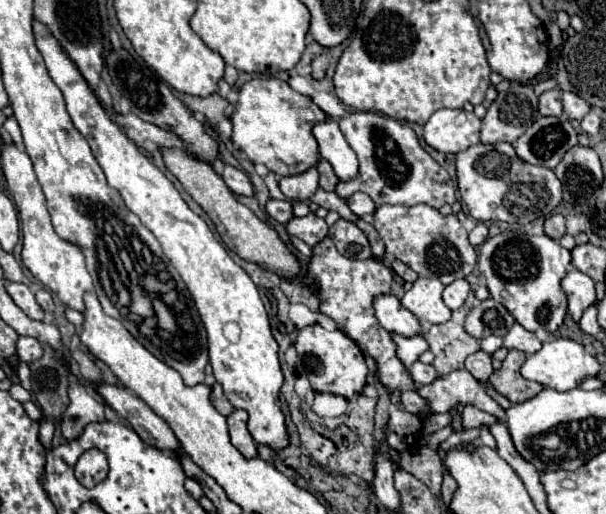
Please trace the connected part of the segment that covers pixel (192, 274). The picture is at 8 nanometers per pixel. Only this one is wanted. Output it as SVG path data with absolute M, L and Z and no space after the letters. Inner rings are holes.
M35 21L33 33L37 47L45 59L47 71L65 97L71 121L75 129L87 139L95 159L107 175L107 183L121 193L127 209L133 211L141 219L141 223L157 237L163 253L169 257L169 261L185 281L187 289L191 291L197 311L207 329L209 363L213 367L217 383L223 387L223 393L235 409L245 409L249 413L247 427L257 443L267 445L273 451L289 447L289 433L279 401L283 385L283 373L277 357L279 345L271 333L269 317L255 283L229 257L227 249L215 239L207 223L187 207L175 185L145 155L141 155L133 141L129 141L119 129L119 125L109 119L109 115L95 99L93 91L87 87L79 69L69 61L49 29L43 23ZM227 323L235 323L239 327L237 339L229 339L225 335Z

